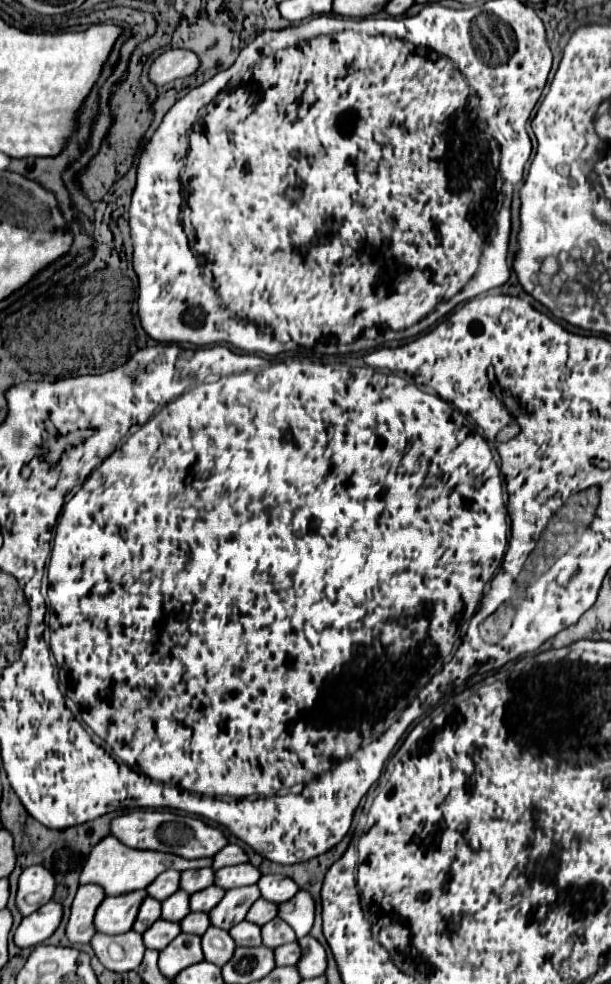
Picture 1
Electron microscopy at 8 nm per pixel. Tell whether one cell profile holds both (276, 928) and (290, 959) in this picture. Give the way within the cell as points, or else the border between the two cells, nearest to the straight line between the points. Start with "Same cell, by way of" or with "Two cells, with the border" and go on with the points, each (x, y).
Two cells, with the border (274, 950), (277, 947), (280, 947), (281, 945), (286, 945), (287, 943), (292, 943), (293, 941), (296, 941)

